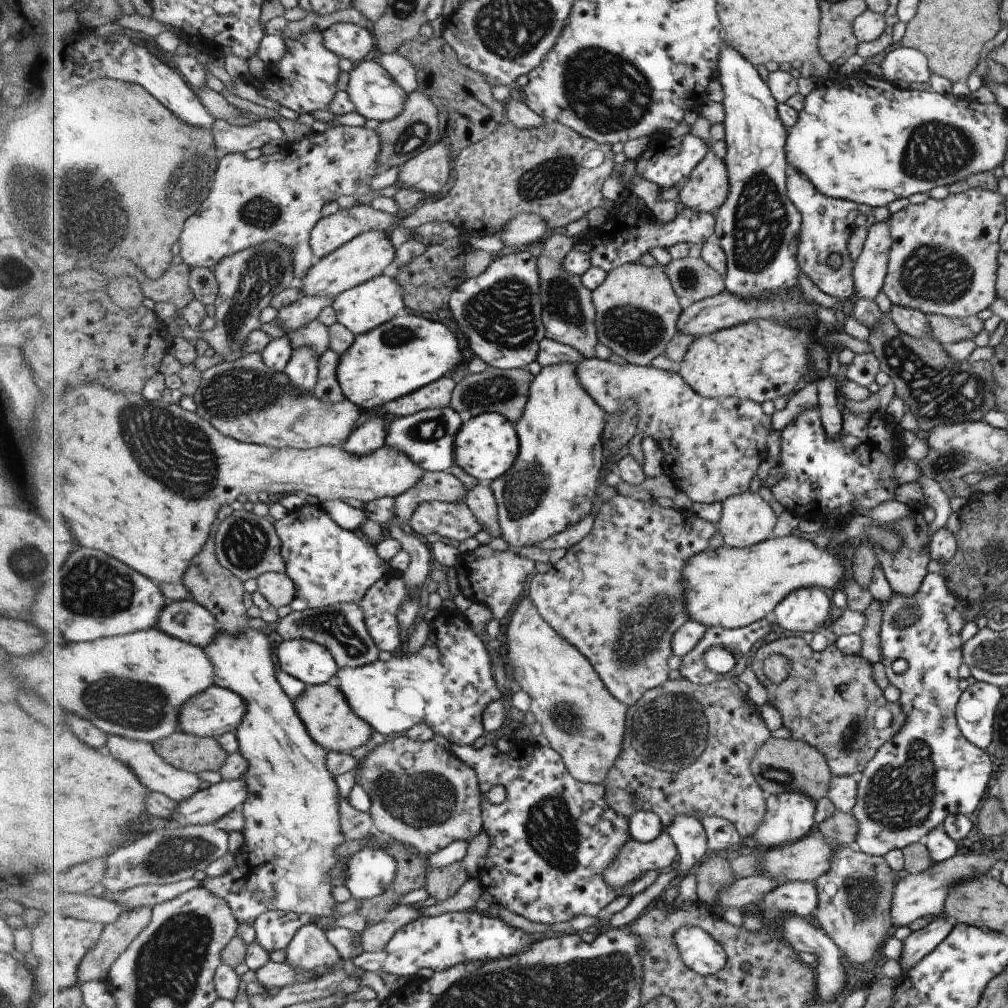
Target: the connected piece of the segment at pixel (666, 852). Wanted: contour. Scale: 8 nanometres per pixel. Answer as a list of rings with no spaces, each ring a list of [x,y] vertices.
[[[667,831],[657,840],[649,842],[641,842],[630,837],[627,844],[623,844],[615,862],[605,870],[603,878],[611,888],[621,890],[629,882],[637,880],[639,876],[651,870],[658,872],[669,868],[675,860],[678,860],[677,856],[680,856],[678,846]]]

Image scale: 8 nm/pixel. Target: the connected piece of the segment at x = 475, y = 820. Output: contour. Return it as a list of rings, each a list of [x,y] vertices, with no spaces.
[[[407,734],[395,736],[394,739],[375,746],[371,753],[361,762],[359,783],[371,796],[373,820],[375,829],[384,837],[390,837],[396,842],[413,846],[425,857],[437,854],[447,848],[455,840],[467,840],[479,836],[483,824],[483,805],[499,805],[506,798],[503,785],[493,786],[483,794],[479,786],[479,775],[474,767],[469,766],[449,749],[441,747],[432,738],[427,742],[407,738]]]

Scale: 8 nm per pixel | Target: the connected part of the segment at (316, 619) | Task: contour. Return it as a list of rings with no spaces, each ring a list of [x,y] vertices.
[[[337,603],[323,608],[311,608],[303,611],[292,610],[286,617],[278,619],[276,632],[283,640],[303,638],[326,646],[331,651],[331,654],[334,654],[339,668],[357,668],[365,666],[379,660],[379,654],[381,654],[381,652],[379,652],[379,646],[377,646],[377,643],[373,640],[367,628],[365,612],[363,612],[363,608],[359,606],[359,603]]]

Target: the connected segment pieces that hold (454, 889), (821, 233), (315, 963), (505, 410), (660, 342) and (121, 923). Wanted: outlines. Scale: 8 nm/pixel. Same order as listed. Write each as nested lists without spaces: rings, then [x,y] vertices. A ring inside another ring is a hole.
[[[463,862],[445,868],[430,868],[426,876],[425,889],[431,897],[443,902],[453,898],[469,878]]]
[[[789,169],[787,175],[787,194],[799,208],[803,216],[803,228],[799,236],[798,264],[800,270],[817,286],[823,294],[829,294],[840,299],[849,299],[851,296],[851,260],[845,248],[849,234],[853,233],[853,220],[855,220],[855,204],[838,198],[831,198],[821,194],[811,186],[811,182],[797,170]],[[835,252],[840,256],[841,264],[832,271],[826,265],[827,257]]]
[[[309,923],[295,934],[287,946],[285,962],[302,972],[322,977],[337,968],[341,958],[340,952],[329,942],[326,930]]]
[[[488,366],[481,373],[468,374],[456,385],[450,407],[459,414],[470,414],[471,419],[481,414],[497,412],[516,423],[521,420],[529,402],[529,386],[533,380],[535,375],[527,370]]]
[[[629,263],[612,270],[608,273],[607,280],[593,291],[593,302],[597,311],[598,340],[629,364],[650,365],[659,354],[666,355],[669,342],[679,333],[677,324],[684,308],[679,304],[679,298],[671,284],[671,278],[667,276],[665,266],[661,264],[656,263],[647,268],[640,263]]]
[[[153,907],[134,908],[131,912],[123,914],[117,922],[106,925],[97,946],[90,950],[79,966],[79,983],[103,980],[103,976],[110,972],[117,958],[151,924],[153,909]]]

